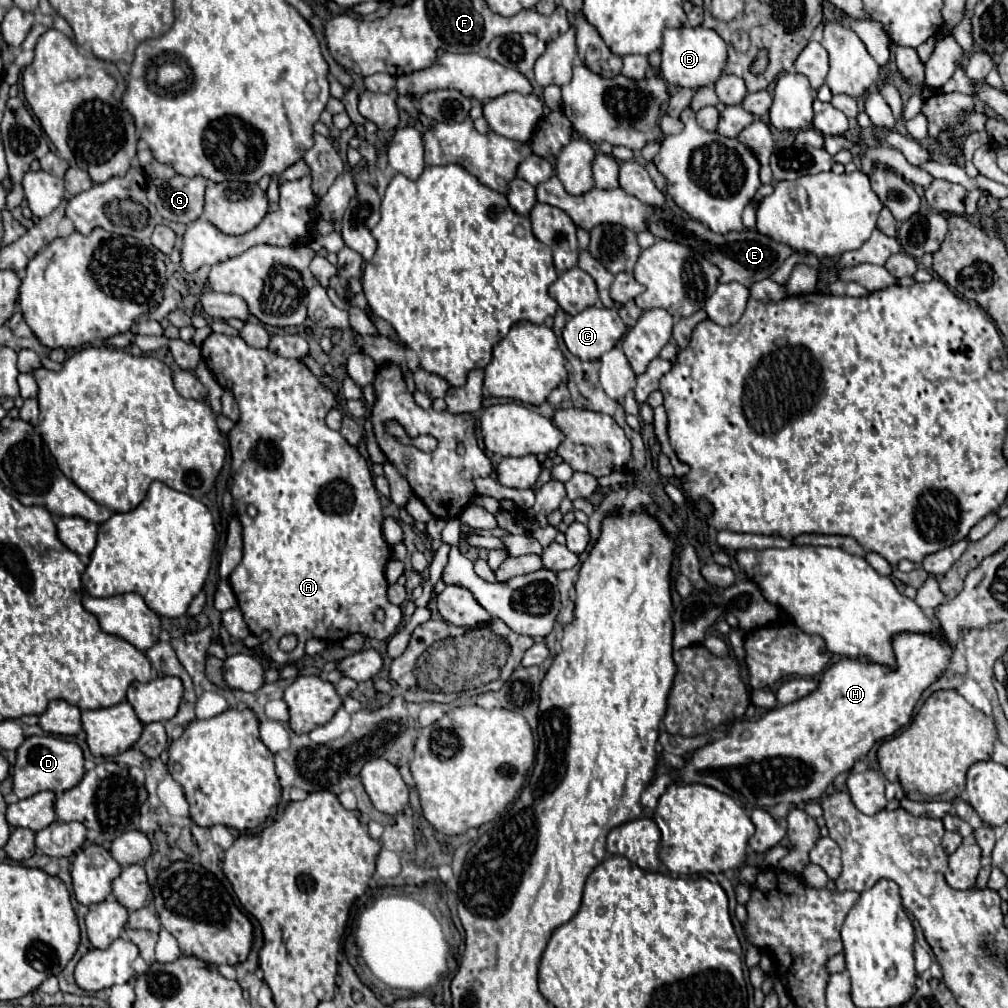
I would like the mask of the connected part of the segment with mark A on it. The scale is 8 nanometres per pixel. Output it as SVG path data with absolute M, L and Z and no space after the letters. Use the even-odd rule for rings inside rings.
M211 333L203 345L201 345L201 355L207 363L207 367L211 369L211 373L215 375L217 383L223 389L229 389L235 395L235 401L239 405L241 417L235 423L235 427L229 431L229 449L231 449L231 485L229 491L235 499L235 507L239 513L239 521L243 525L243 561L239 563L239 567L231 573L229 583L233 587L233 593L239 601L239 609L243 611L243 619L247 623L247 627L251 629L253 635L261 635L263 631L269 631L269 639L261 645L263 653L267 657L271 657L275 663L295 663L305 655L305 641L311 637L323 639L323 641L341 641L343 637L351 635L351 633L369 633L371 639L387 639L391 635L395 635L403 623L403 615L401 609L391 605L387 601L387 581L385 581L385 565L391 557L391 547L385 541L383 533L381 533L381 523L383 523L383 511L381 511L381 501L379 495L375 491L373 485L373 477L369 471L367 461L361 457L361 453L351 447L343 435L339 431L333 431L325 425L325 415L329 409L333 409L337 405L337 397L333 391L329 391L327 387L323 387L323 383L319 381L319 377L315 377L299 359L285 359L269 349L255 349L249 347L241 337L229 337L229 335L219 335L219 333ZM247 505L255 505L257 507L257 515L249 517L247 515ZM377 609L385 611L385 619L381 623L375 621L373 613ZM283 635L295 635L297 637L297 647L289 653L279 649L279 639Z

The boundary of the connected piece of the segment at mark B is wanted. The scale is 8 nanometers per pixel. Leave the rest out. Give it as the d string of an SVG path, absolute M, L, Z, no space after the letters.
M679 27L663 31L661 47L661 77L677 87L701 89L713 85L727 63L727 43L713 31L705 27Z

